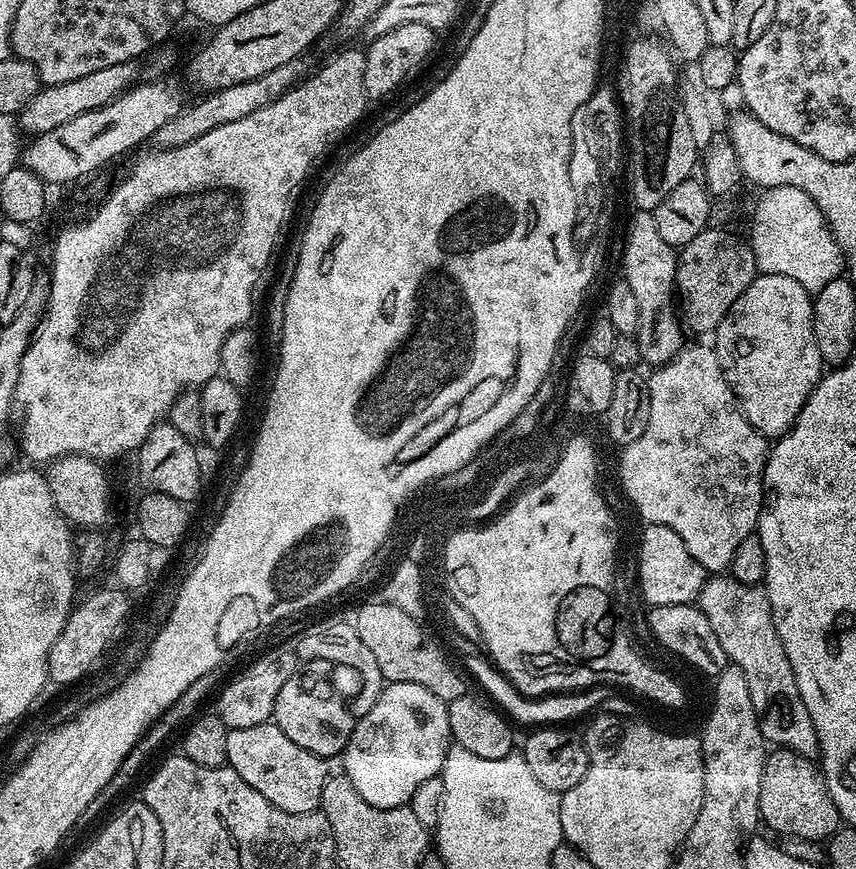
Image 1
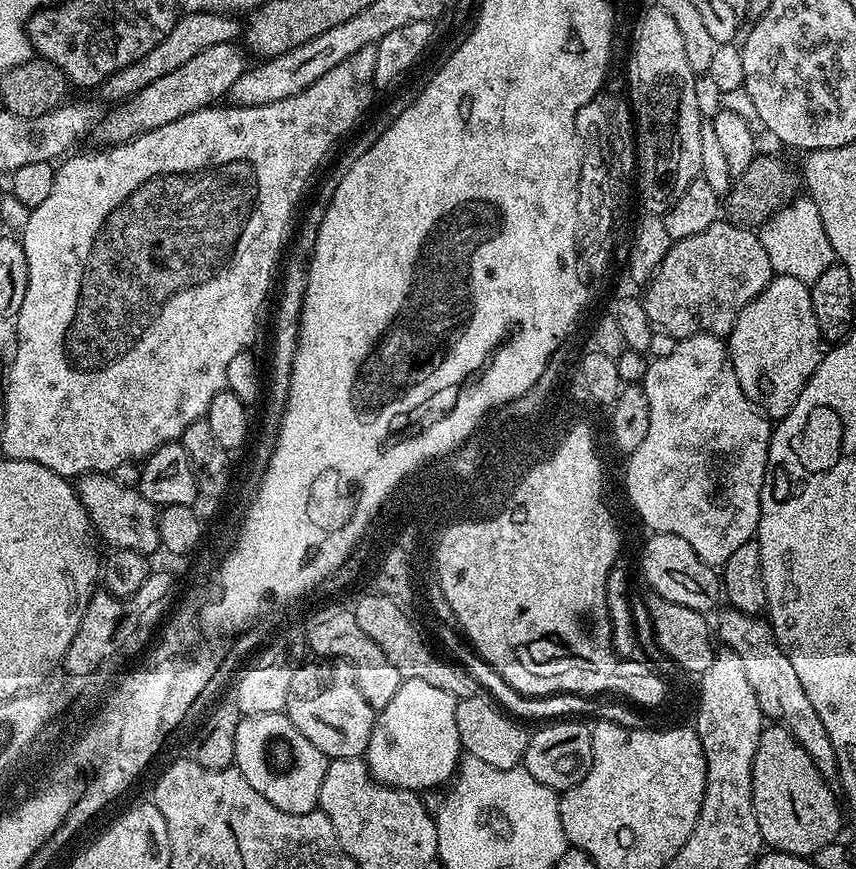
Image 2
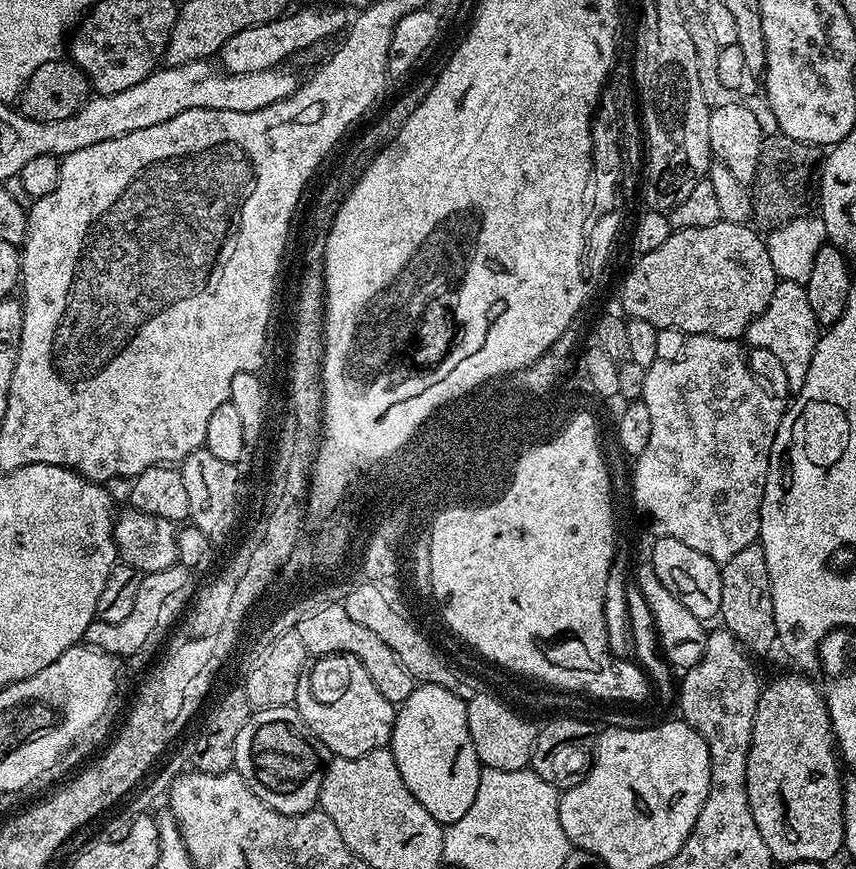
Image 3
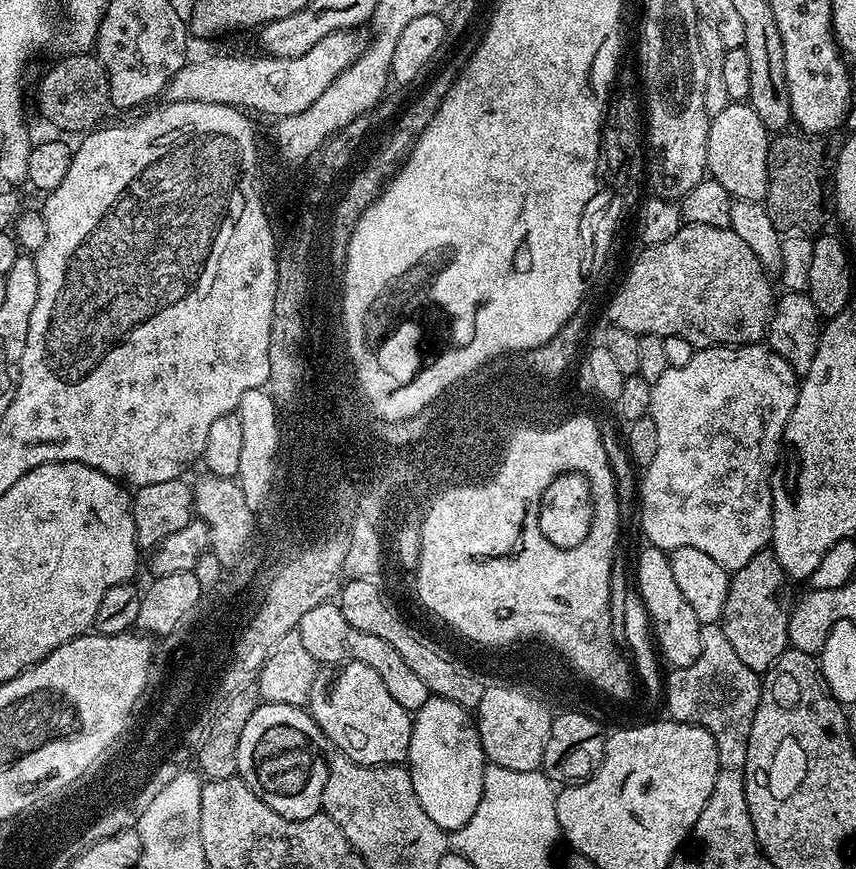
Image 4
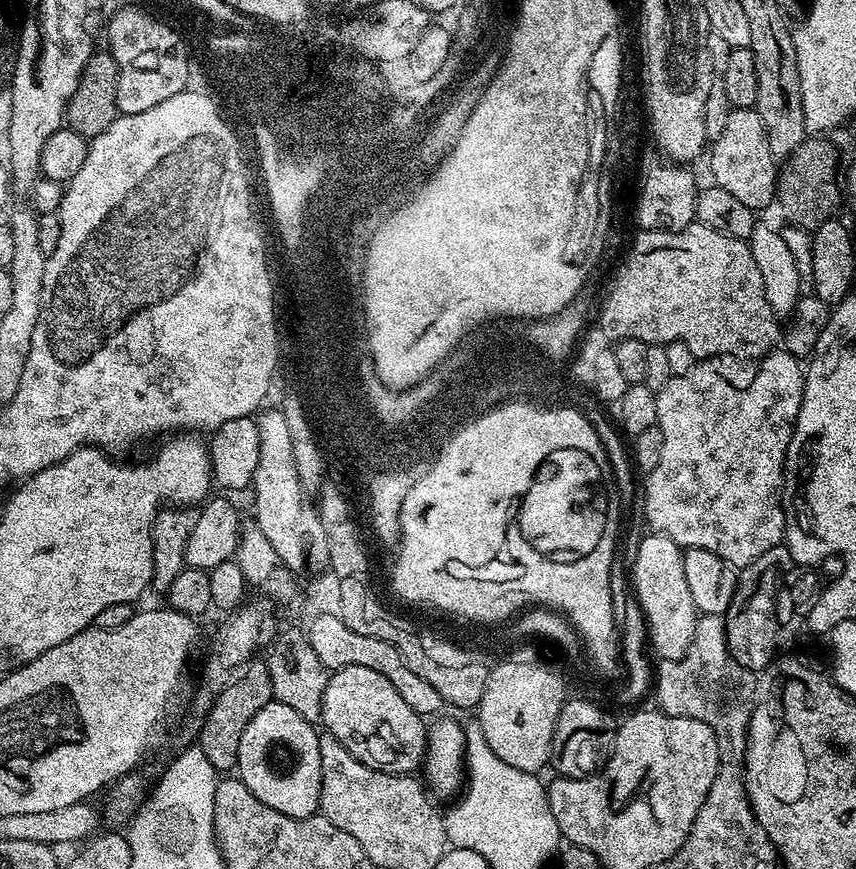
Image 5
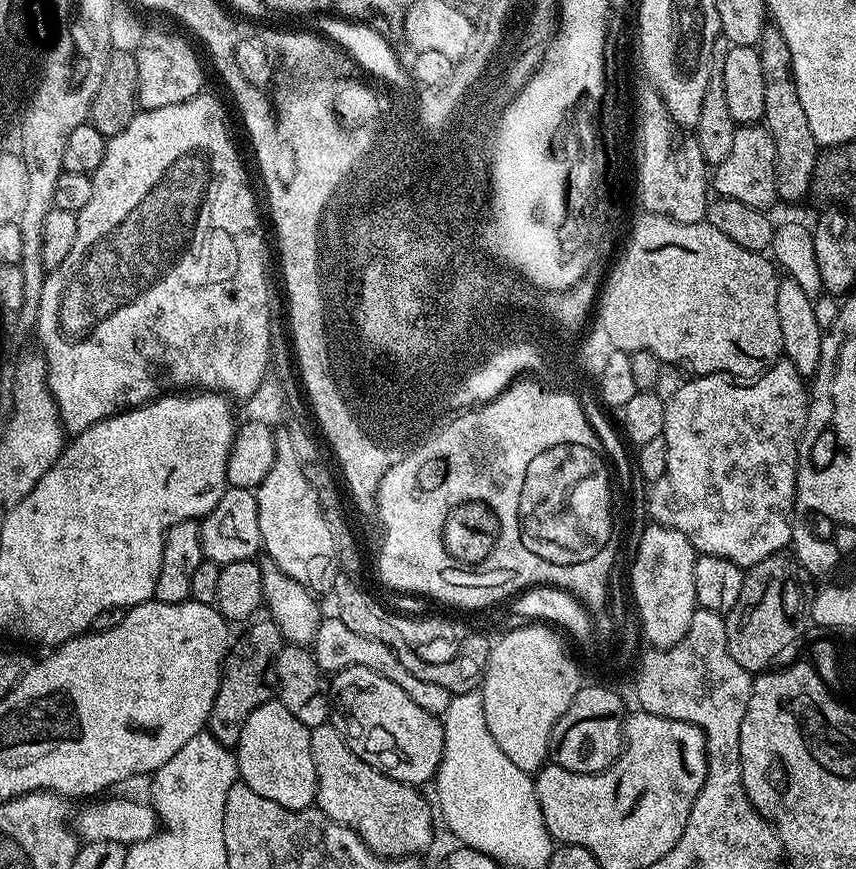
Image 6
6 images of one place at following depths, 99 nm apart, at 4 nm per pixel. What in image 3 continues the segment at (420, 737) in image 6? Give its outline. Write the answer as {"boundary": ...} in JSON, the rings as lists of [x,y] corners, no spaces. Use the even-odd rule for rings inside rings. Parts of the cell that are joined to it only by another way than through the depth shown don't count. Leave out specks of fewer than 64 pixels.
{"boundary":[[[343,654],[321,656],[318,664],[324,668],[348,668],[348,689],[343,692],[336,688],[333,692],[327,692],[324,680],[318,673],[309,671],[301,676],[294,707],[302,722],[306,722],[309,730],[333,757],[358,758],[370,750],[385,747],[392,739],[397,705],[382,698],[382,690],[374,686],[370,674],[366,674],[358,658]]]}

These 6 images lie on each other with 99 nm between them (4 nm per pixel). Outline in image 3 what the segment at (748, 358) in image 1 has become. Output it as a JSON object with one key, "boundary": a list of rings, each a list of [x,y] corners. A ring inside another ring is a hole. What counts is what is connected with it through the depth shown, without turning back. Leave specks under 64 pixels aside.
{"boundary":[[[780,280],[774,290],[774,298],[770,298],[770,306],[766,306],[766,310],[762,310],[762,314],[748,327],[746,340],[756,348],[765,348],[780,363],[792,390],[798,390],[806,382],[810,362],[816,353],[816,341],[821,335],[822,328],[816,323],[807,287]]]}

